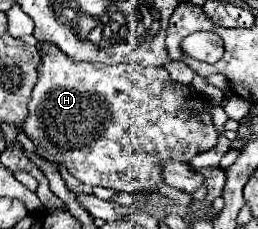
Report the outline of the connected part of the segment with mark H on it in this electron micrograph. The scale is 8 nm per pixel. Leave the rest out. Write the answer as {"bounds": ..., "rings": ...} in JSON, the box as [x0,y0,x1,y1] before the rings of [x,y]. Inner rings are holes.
{"bounds":[25,44,219,194],"rings":[[[49,44],[41,48],[41,54],[43,62],[29,102],[25,134],[35,142],[45,160],[63,162],[79,182],[131,194],[158,193],[163,182],[161,162],[173,158],[190,163],[196,155],[217,144],[219,134],[213,128],[207,98],[195,92],[193,86],[173,82],[165,68],[137,66],[137,62],[117,66],[73,62],[57,46]]]}

